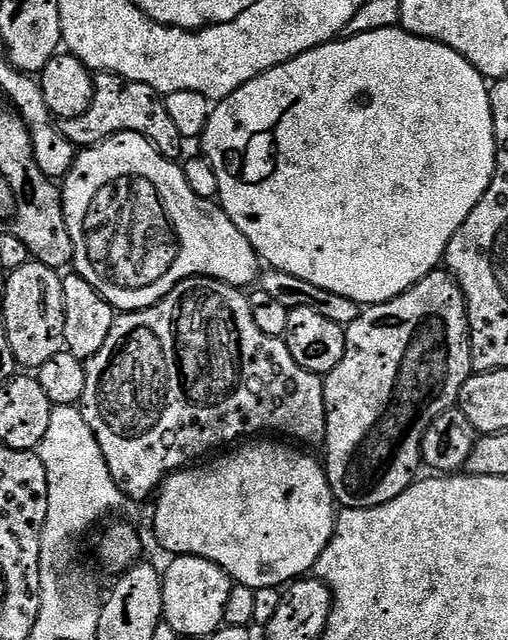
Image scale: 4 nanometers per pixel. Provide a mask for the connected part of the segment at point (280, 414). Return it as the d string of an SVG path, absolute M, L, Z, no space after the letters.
M193 276L187 280L182 280L160 303L153 304L150 308L142 308L139 312L121 313L115 319L112 330L108 334L108 342L104 342L104 346L100 346L98 353L85 361L85 365L86 385L80 407L88 426L92 426L92 430L100 442L110 473L118 487L129 499L130 496L134 500L146 500L149 496L151 499L162 487L166 477L173 472L181 472L183 468L209 457L211 455L209 452L213 448L220 447L221 444L231 443L230 445L233 445L235 443L233 440L237 436L250 438L255 434L281 434L283 437L294 442L301 442L303 445L321 445L326 438L326 403L322 389L323 377L317 372L304 370L304 366L300 366L300 362L296 362L296 358L292 358L283 337L264 334L264 330L260 330L260 326L256 326L256 322L252 319L252 310L245 291L207 276Z

